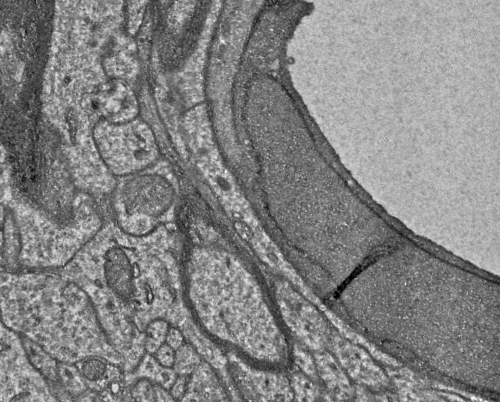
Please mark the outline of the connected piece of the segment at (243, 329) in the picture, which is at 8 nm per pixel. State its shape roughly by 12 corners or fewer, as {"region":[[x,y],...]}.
{"region":[[197,246],[189,296],[205,328],[256,361],[290,366],[260,277]]}

